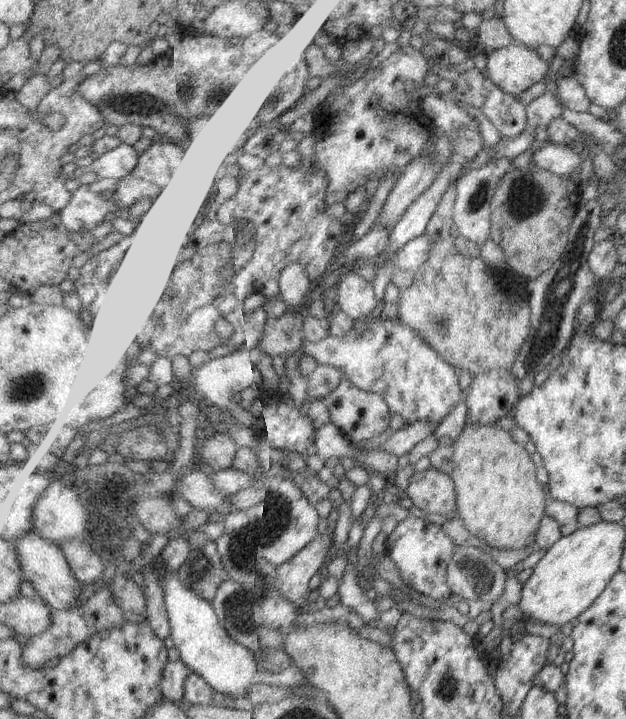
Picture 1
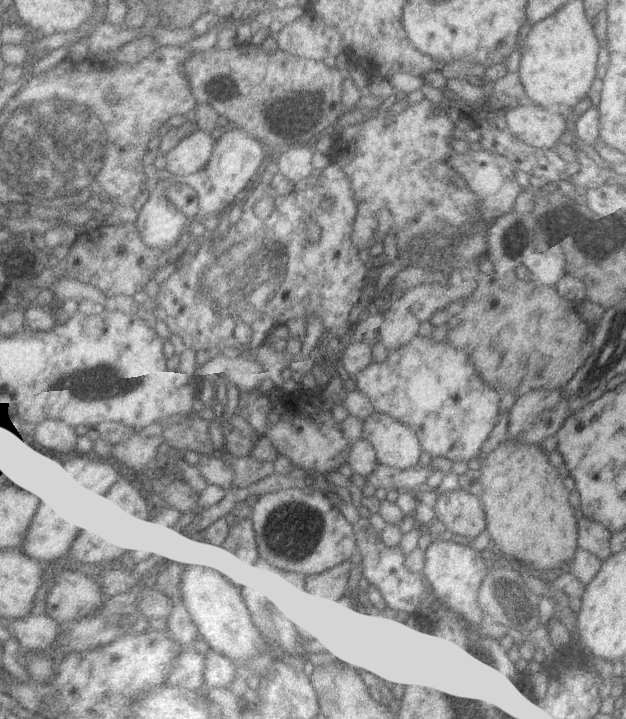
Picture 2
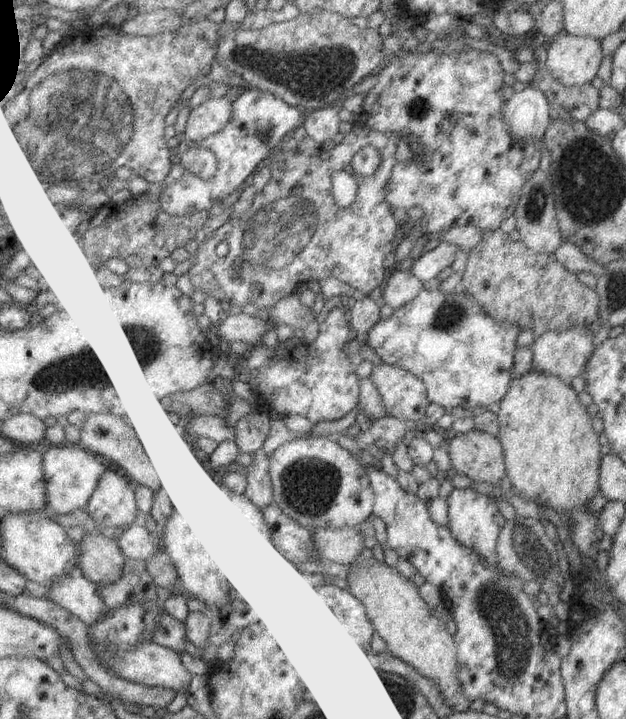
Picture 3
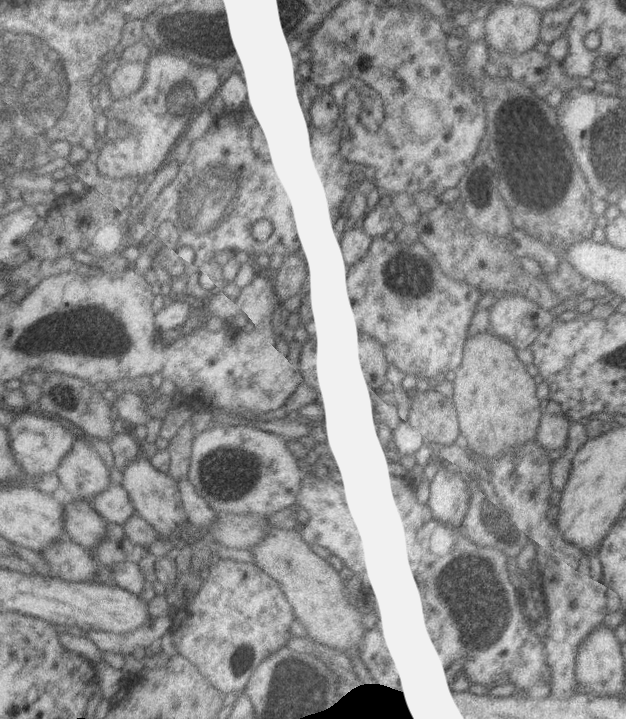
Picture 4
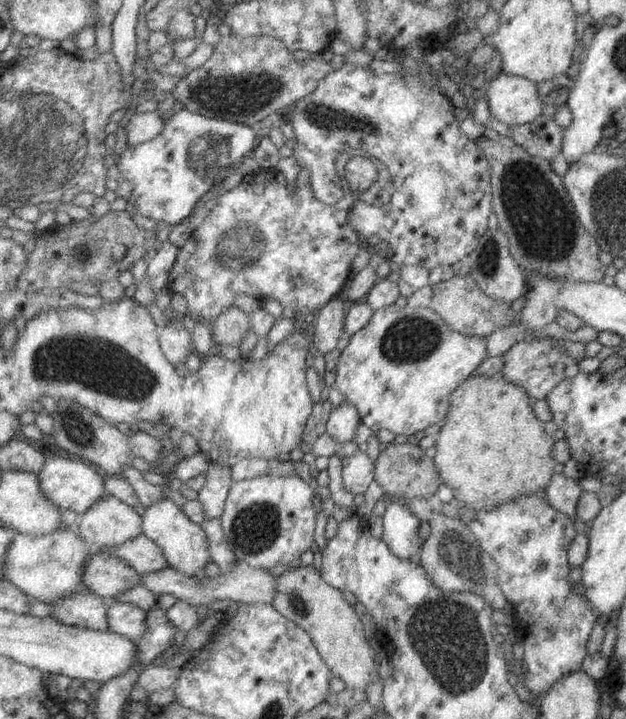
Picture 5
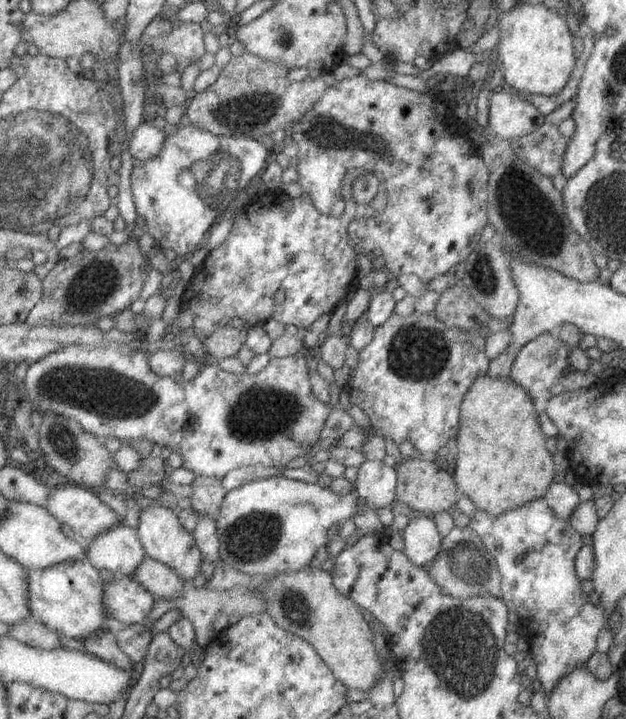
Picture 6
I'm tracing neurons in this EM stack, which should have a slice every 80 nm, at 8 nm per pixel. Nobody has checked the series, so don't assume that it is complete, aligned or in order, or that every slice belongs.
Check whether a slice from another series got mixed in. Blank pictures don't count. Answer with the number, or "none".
none

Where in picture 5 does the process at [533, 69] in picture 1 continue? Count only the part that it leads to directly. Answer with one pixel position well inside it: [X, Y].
[511, 100]

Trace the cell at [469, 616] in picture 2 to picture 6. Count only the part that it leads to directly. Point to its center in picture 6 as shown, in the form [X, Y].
[423, 541]

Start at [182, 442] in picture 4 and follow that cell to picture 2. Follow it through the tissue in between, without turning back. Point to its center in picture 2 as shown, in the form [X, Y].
[242, 545]

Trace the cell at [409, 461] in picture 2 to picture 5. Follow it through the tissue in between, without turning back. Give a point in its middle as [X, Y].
[344, 423]

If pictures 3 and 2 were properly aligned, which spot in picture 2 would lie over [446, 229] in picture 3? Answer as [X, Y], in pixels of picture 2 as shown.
[416, 273]

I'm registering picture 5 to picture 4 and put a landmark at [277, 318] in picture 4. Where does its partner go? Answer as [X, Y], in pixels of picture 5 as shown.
[311, 373]

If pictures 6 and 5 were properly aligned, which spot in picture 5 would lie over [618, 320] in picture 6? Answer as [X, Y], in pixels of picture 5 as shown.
[623, 317]

